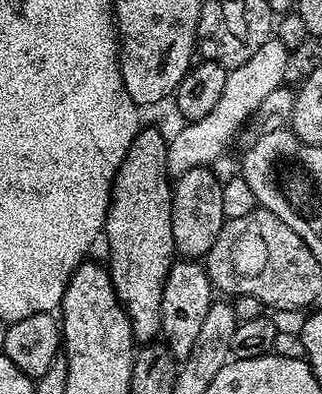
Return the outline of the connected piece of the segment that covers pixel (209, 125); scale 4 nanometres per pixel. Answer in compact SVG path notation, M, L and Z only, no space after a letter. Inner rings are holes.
M272 37L249 57L240 67L232 67L228 70L225 89L221 93L221 98L217 105L201 121L192 123L184 122L183 128L174 136L170 136L167 144L167 170L172 176L178 177L189 169L198 167L211 167L214 159L219 159L223 155L223 150L235 139L235 134L239 131L239 126L247 118L254 116L259 110L259 106L273 93L273 89L284 86L285 67L288 47L278 39Z

